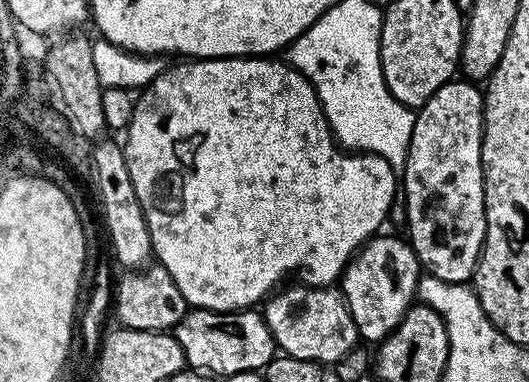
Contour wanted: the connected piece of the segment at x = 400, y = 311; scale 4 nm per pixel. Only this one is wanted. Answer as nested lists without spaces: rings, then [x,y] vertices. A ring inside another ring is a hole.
[[[377,235],[364,242],[356,250],[356,256],[348,262],[343,273],[340,274],[338,288],[343,293],[346,303],[350,307],[350,315],[356,324],[356,330],[366,342],[379,343],[391,335],[400,325],[401,319],[408,313],[408,309],[414,304],[414,298],[418,293],[418,286],[422,276],[422,266],[411,244],[403,236],[384,237]]]

